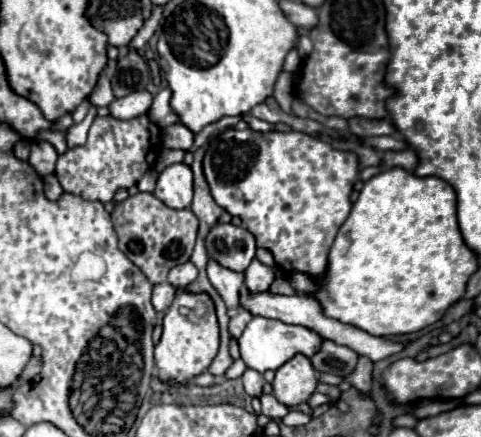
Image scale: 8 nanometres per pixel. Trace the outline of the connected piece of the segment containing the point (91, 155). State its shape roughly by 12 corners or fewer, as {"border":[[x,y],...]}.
{"border":[[96,117],[58,157],[66,193],[112,201],[152,169],[160,129]]}

